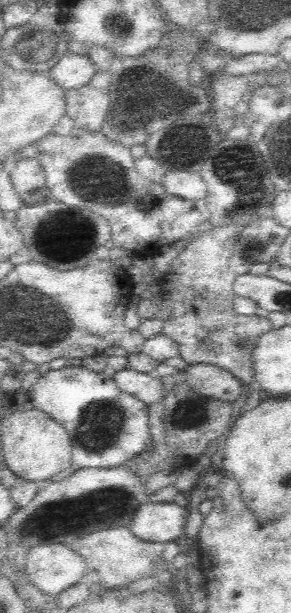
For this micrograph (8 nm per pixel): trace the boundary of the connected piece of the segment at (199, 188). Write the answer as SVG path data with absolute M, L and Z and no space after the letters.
M177 169L168 170L161 183L169 195L175 195L183 200L203 199L207 193L207 187L199 173L189 173L189 171Z

